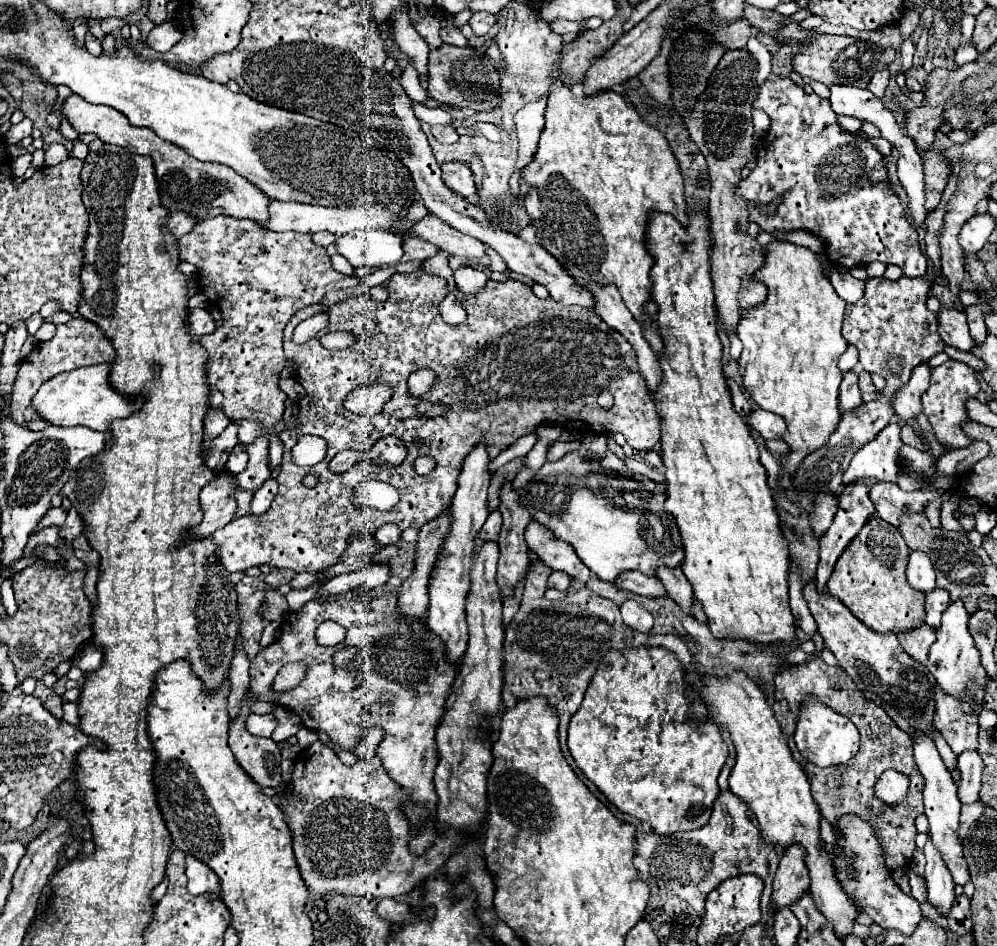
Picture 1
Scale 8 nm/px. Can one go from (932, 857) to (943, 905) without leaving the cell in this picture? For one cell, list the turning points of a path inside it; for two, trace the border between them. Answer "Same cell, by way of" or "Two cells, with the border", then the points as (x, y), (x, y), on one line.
Same cell, by way of (938, 863)

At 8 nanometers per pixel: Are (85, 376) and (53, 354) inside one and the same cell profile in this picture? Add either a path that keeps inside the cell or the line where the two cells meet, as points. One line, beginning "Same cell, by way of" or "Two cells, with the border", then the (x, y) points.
Two cells, with the border (40, 419), (40, 416), (33, 412), (32, 397), (36, 395), (44, 381), (50, 380), (60, 373), (76, 370), (80, 367), (100, 363), (111, 364)

